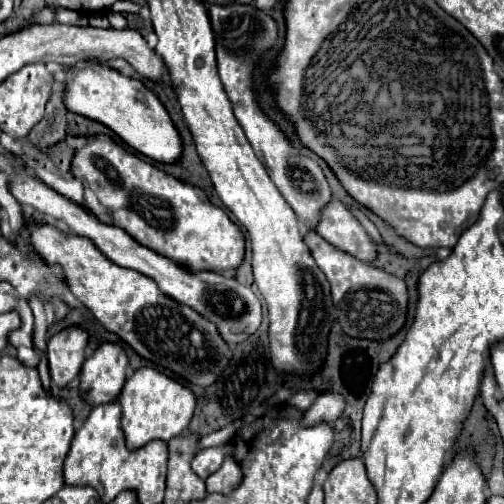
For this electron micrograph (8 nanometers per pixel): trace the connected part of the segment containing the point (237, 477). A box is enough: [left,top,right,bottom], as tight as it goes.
[207,457,241,493]

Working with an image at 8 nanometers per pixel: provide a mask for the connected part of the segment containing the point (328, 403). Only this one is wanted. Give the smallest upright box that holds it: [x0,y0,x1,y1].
[303,393,345,425]

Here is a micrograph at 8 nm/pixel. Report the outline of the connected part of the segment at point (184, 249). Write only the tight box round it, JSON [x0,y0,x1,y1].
[73,137,245,273]

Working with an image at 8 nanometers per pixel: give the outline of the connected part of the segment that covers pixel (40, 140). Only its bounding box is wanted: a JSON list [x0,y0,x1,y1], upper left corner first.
[27,87,67,147]

